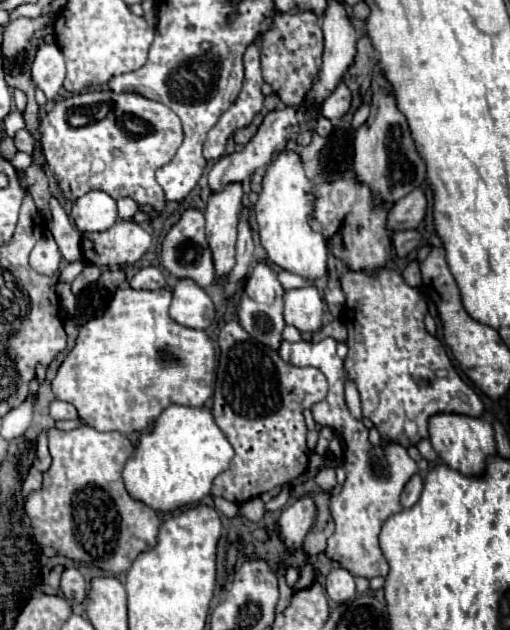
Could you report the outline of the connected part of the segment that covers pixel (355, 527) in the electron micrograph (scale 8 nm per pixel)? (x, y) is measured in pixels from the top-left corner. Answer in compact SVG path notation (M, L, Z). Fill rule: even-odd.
M326 338L322 342L310 342L310 340L286 342L286 340L282 340L278 354L284 362L290 362L294 366L314 366L314 368L322 370L322 374L328 380L328 396L322 402L312 406L312 416L314 416L316 424L320 424L320 426L328 424L334 430L334 434L342 440L346 482L344 482L340 494L332 496L332 500L330 500L330 512L332 512L336 530L328 538L326 556L330 560L340 562L342 568L350 570L356 576L364 576L368 580L374 576L386 576L388 562L378 546L378 532L380 532L382 524L386 522L386 518L404 510L400 504L400 494L404 490L404 484L418 472L418 466L408 456L406 448L402 448L400 444L388 444L384 450L384 456L388 462L386 470L374 468L374 472L370 472L368 428L360 420L356 420L346 408L346 402L344 402L346 372L344 372L344 362L336 354L336 340L332 340L332 338ZM382 472L388 472L390 478L382 478Z

